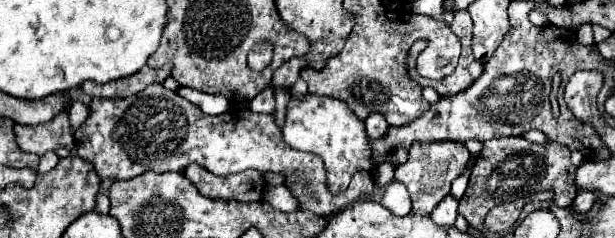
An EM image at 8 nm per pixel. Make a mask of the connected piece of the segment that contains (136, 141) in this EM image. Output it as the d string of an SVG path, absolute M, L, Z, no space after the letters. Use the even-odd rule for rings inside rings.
M151 85L149 89L141 91L139 95L133 95L127 99L93 99L91 101L91 115L75 131L75 141L77 141L77 155L81 155L81 159L85 159L85 161L91 161L101 179L107 179L107 177L133 179L133 177L147 173L147 171L153 171L153 173L183 171L191 163L197 163L203 169L207 169L209 173L219 175L219 177L241 173L245 169L275 171L275 173L285 173L285 177L287 177L285 185L299 199L301 211L309 209L315 215L329 215L335 209L339 211L345 205L353 203L355 199L371 197L371 193L373 193L373 175L367 171L359 171L353 177L353 183L347 187L347 191L343 191L339 195L329 193L327 173L325 173L325 165L323 165L321 157L289 147L283 141L283 135L281 135L279 127L275 125L273 115L261 115L261 113L253 113L249 109L239 109L239 111L227 111L223 115L211 117L211 115L205 115L197 105L183 99L177 91L169 91L163 85ZM93 133L103 135L101 147L91 145Z

